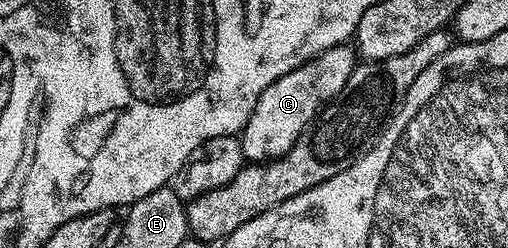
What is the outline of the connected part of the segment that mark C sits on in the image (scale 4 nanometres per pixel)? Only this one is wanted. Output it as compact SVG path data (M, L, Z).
M342 44L327 48L319 56L307 60L307 64L287 72L287 76L279 76L279 80L259 96L259 104L255 104L251 120L247 120L241 129L239 137L246 163L273 162L291 152L295 140L299 140L317 113L336 98L358 64L354 47Z

